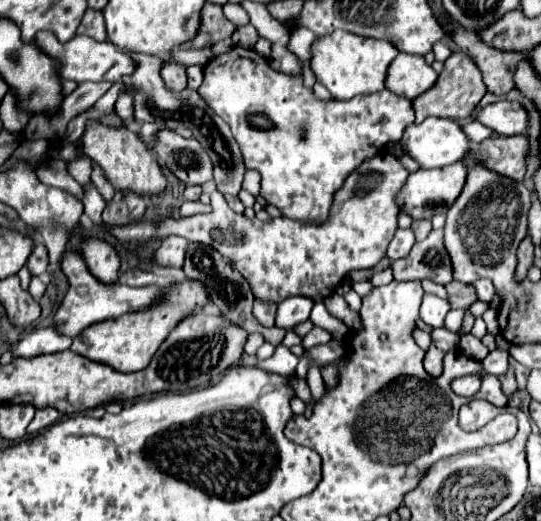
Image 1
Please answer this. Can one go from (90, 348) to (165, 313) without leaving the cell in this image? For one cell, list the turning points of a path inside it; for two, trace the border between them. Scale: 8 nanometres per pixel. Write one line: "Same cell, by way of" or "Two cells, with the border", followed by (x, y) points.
Same cell, by way of (99, 353), (143, 320)

